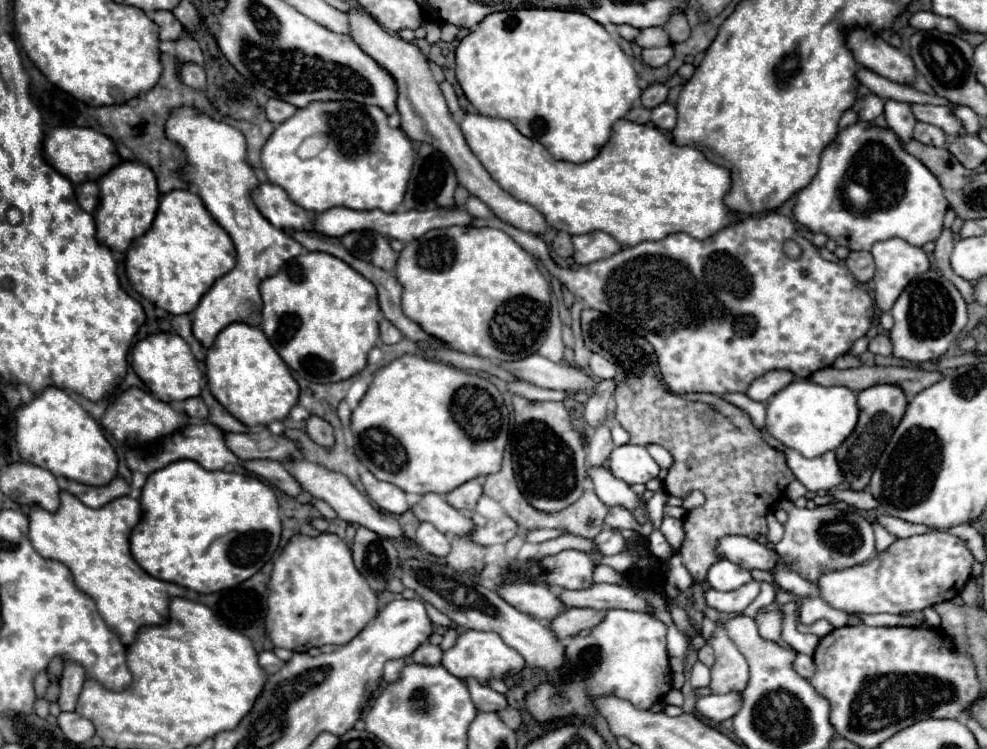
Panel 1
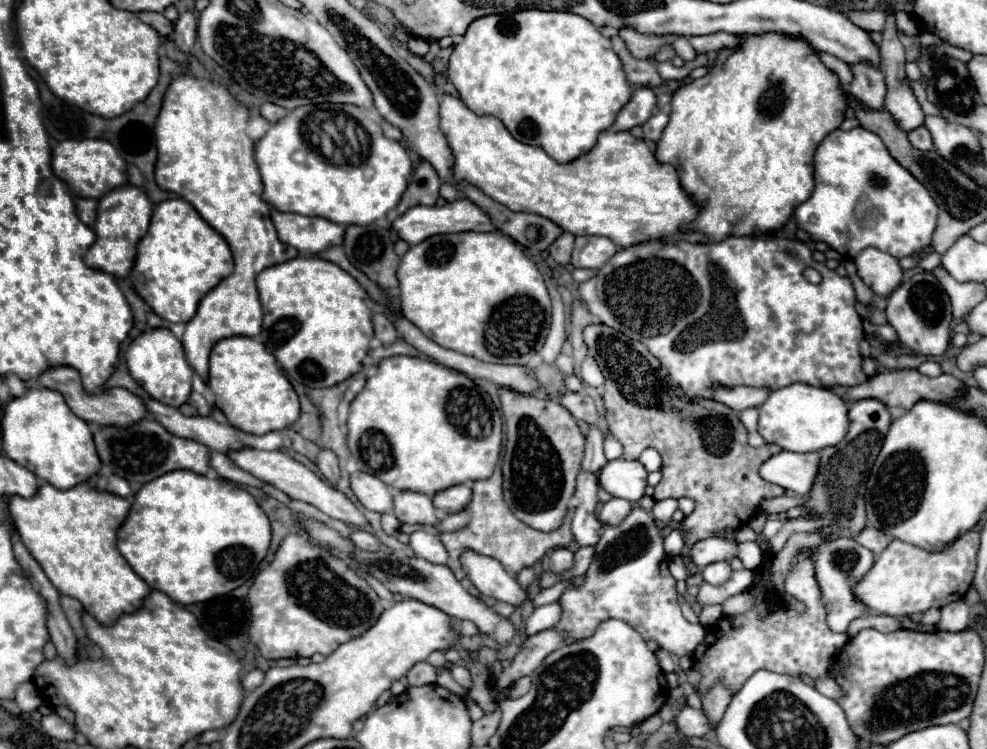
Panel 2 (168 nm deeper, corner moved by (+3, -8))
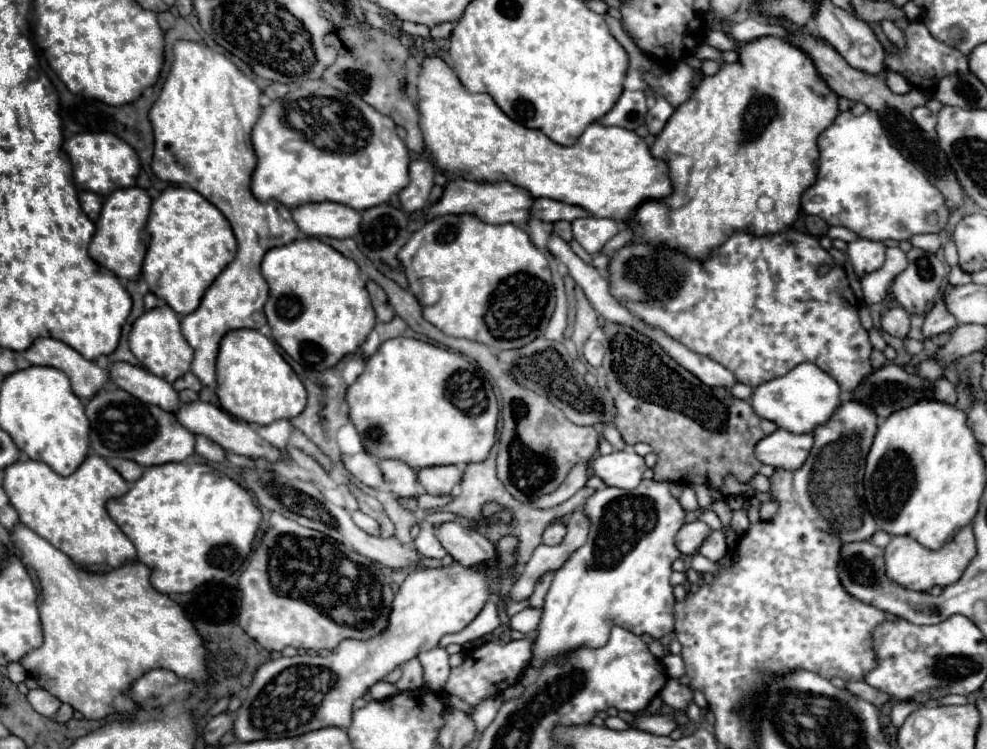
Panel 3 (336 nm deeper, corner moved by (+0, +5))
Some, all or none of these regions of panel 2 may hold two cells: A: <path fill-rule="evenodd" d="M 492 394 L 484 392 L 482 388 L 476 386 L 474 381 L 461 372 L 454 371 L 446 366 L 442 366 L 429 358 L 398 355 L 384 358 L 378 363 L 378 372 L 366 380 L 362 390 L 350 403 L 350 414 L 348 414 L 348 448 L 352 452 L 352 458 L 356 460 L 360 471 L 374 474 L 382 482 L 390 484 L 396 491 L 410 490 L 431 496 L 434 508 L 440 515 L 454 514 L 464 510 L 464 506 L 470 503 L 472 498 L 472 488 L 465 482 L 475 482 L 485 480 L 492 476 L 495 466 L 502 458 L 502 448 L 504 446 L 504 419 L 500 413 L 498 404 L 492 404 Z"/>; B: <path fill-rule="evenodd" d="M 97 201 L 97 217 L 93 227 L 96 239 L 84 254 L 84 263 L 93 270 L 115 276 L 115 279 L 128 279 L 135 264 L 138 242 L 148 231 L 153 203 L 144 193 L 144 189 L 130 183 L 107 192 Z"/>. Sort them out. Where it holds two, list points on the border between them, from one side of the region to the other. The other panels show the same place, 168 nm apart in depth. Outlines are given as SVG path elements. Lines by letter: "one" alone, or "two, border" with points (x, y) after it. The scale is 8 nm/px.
A: two, border (463, 484), (458, 483), (442, 488), (433, 497)
B: one

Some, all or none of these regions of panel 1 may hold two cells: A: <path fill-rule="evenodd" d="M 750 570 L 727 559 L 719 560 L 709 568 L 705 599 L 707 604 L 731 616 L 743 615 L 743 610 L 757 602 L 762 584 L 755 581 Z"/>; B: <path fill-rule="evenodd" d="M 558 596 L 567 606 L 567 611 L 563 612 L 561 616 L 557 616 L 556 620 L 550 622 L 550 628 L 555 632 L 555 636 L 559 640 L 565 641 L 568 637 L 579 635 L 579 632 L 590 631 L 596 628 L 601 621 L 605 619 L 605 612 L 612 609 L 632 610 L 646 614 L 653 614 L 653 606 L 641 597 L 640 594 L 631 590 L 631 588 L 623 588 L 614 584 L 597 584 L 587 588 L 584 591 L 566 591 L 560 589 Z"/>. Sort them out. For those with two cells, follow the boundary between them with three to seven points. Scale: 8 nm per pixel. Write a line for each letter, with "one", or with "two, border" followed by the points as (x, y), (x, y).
A: two, border (753, 580), (731, 591), (720, 591), (710, 586), (707, 587)
B: two, border (568, 609), (575, 606), (592, 607), (604, 612)

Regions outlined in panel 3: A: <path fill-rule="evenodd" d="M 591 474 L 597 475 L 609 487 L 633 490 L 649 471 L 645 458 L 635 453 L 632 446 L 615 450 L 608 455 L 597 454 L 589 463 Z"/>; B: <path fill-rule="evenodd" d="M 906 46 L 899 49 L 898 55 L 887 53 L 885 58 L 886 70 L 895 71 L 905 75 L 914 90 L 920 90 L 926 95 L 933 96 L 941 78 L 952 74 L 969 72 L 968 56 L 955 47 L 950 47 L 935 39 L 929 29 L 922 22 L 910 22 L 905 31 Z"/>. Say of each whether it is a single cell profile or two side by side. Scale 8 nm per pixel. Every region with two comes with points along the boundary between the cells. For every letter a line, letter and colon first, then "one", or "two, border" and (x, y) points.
A: one
B: one

